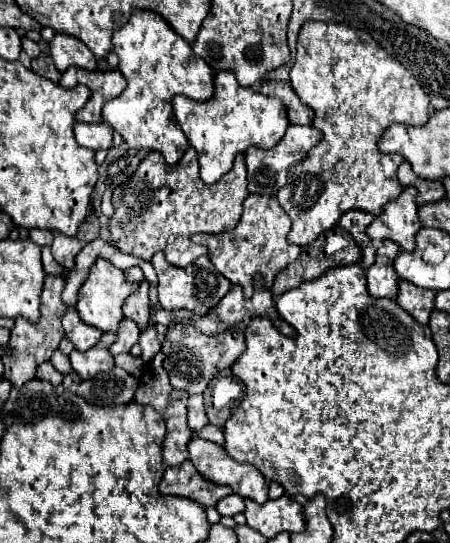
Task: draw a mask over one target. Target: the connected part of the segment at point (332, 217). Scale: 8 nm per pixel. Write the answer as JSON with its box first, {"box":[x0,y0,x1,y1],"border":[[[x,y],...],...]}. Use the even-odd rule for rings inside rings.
{"box":[277,23,429,247],"border":[[[303,23],[297,39],[297,61],[291,67],[289,77],[299,99],[315,111],[313,127],[323,131],[323,141],[309,149],[307,157],[289,169],[287,183],[277,193],[279,205],[293,221],[287,241],[307,247],[323,231],[335,227],[343,213],[361,209],[377,217],[387,203],[401,195],[403,185],[397,179],[397,167],[403,163],[403,157],[381,153],[377,141],[391,123],[425,125],[429,121],[429,95],[417,85],[417,81],[413,81],[413,75],[397,59],[389,57],[389,53],[369,37],[369,33],[343,23]]]}

